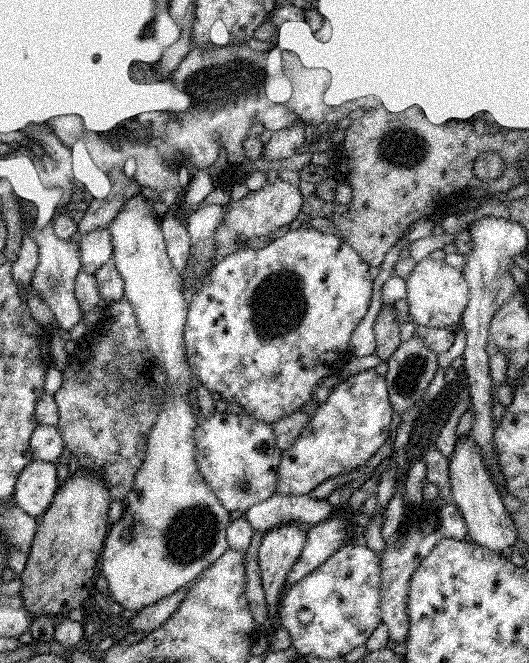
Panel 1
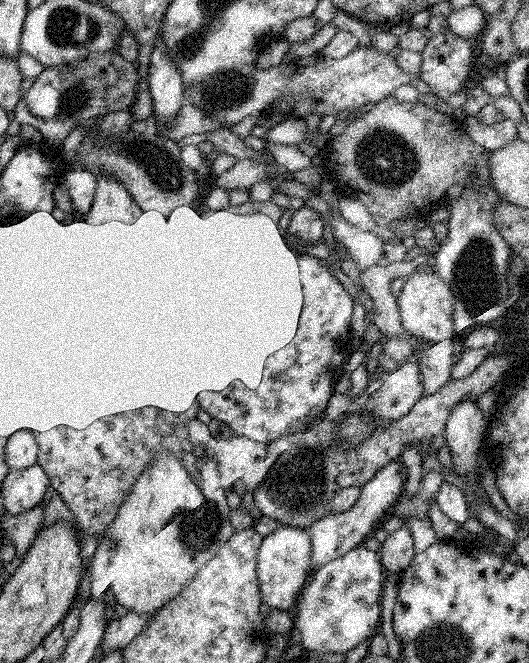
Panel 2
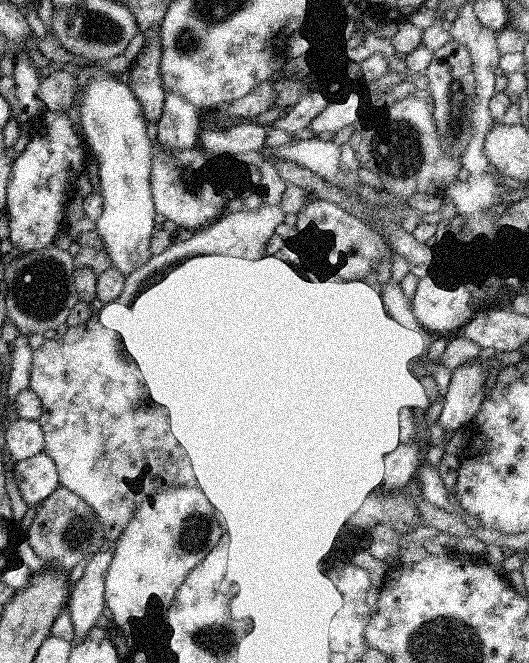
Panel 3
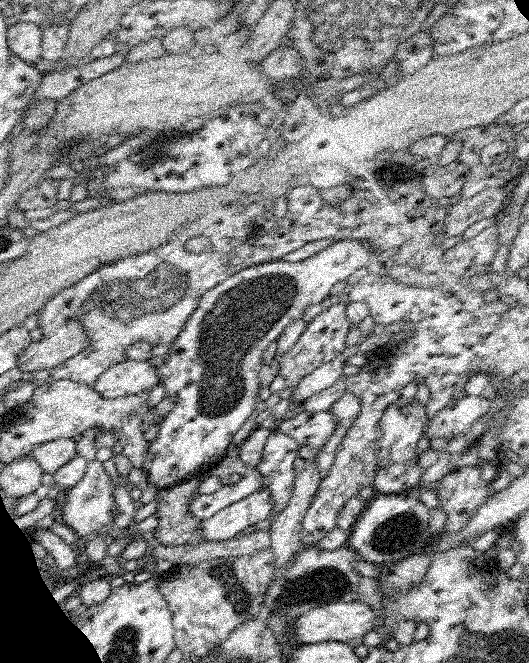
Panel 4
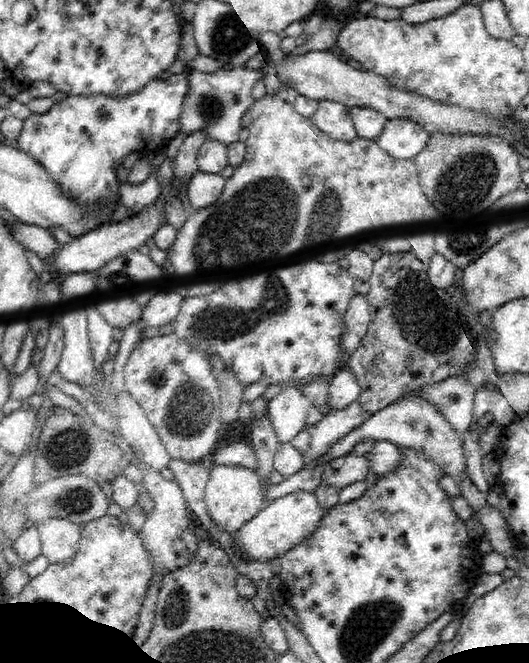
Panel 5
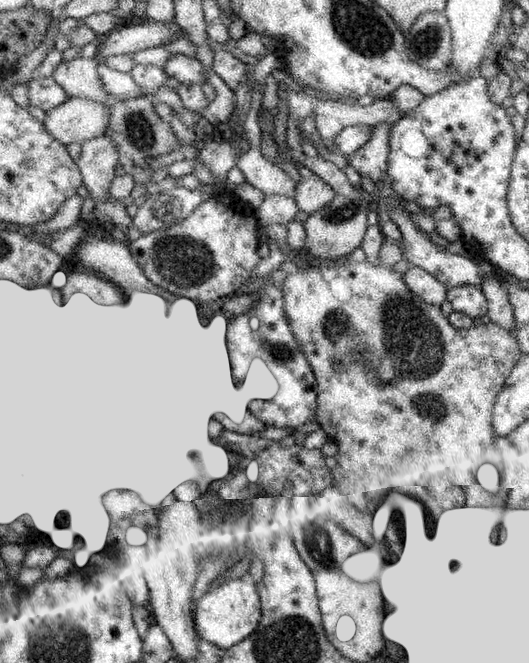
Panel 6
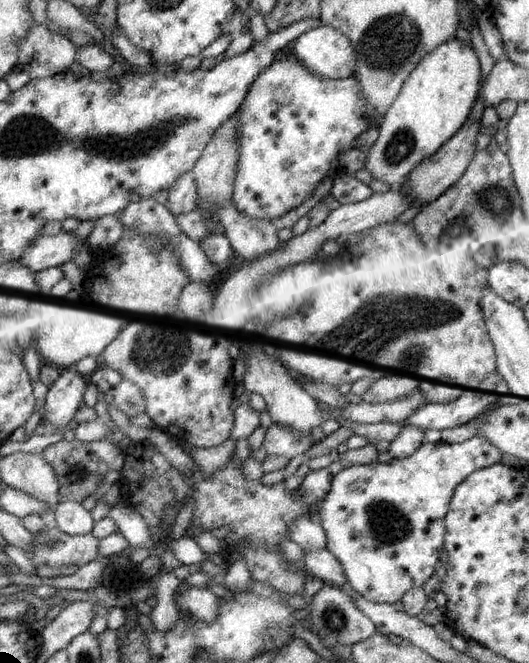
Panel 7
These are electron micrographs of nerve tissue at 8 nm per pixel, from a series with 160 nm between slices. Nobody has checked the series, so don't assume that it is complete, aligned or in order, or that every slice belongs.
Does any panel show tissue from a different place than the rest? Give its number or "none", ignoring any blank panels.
4

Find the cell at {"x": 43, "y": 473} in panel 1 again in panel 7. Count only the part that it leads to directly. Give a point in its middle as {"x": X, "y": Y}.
{"x": 516, "y": 283}

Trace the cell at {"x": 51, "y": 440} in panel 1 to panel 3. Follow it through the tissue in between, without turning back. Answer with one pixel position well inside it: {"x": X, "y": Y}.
{"x": 23, "y": 438}

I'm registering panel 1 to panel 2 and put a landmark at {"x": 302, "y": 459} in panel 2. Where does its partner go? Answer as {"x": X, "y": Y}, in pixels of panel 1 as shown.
{"x": 300, "y": 463}

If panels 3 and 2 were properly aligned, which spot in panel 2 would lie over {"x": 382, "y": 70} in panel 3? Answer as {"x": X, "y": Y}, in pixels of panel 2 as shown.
{"x": 373, "y": 77}

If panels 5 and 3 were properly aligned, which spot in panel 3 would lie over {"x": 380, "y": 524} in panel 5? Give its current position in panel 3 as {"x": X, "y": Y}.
{"x": 484, "y": 449}

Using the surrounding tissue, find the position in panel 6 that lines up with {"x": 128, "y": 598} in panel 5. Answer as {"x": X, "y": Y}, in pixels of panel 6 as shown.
{"x": 0, "y": 194}

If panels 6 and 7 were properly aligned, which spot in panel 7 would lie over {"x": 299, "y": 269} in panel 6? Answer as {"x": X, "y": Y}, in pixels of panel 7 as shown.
{"x": 274, "y": 375}

